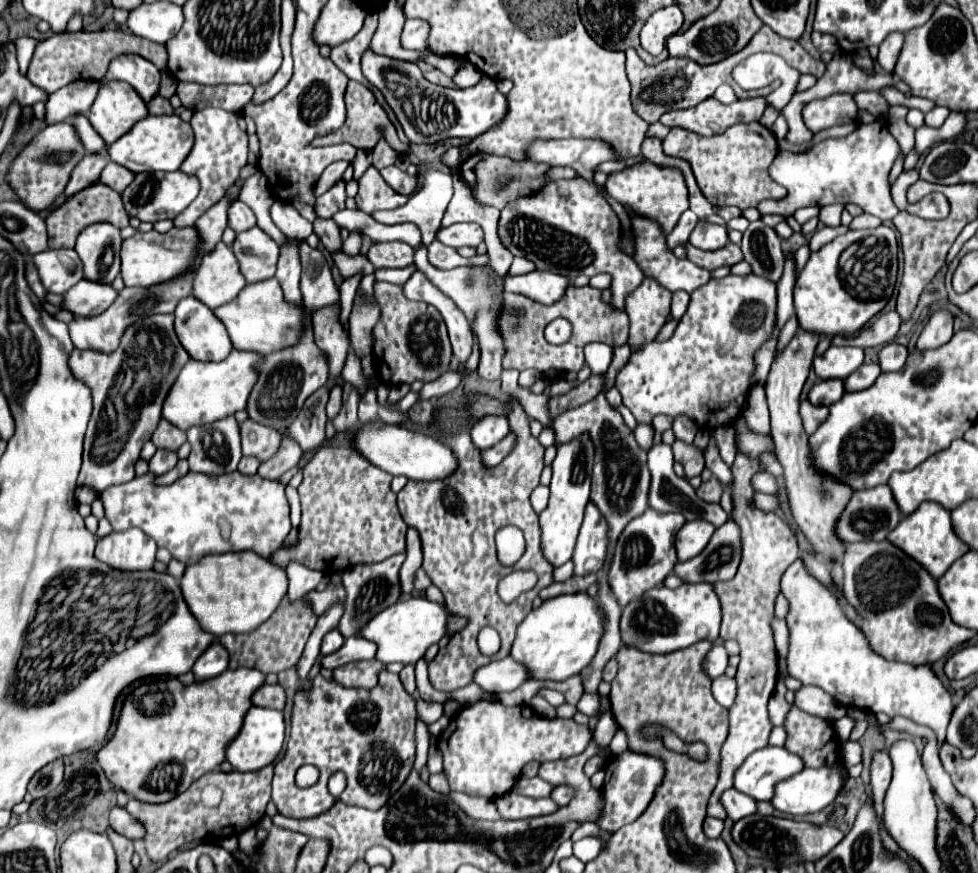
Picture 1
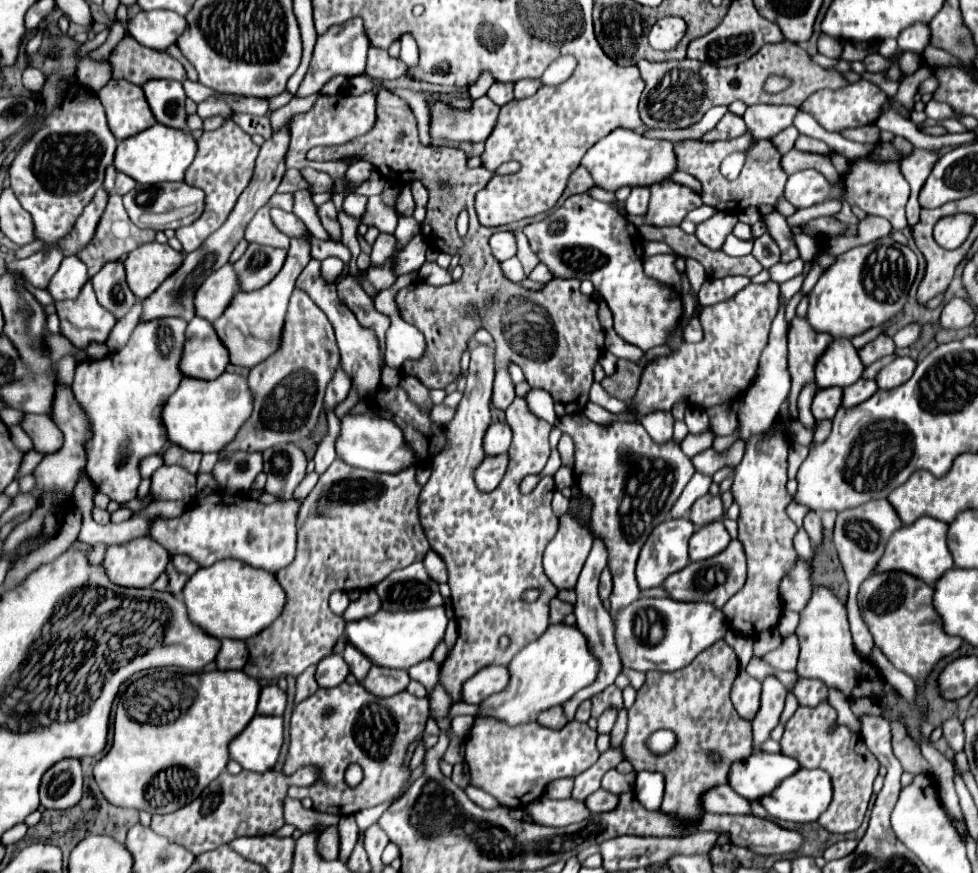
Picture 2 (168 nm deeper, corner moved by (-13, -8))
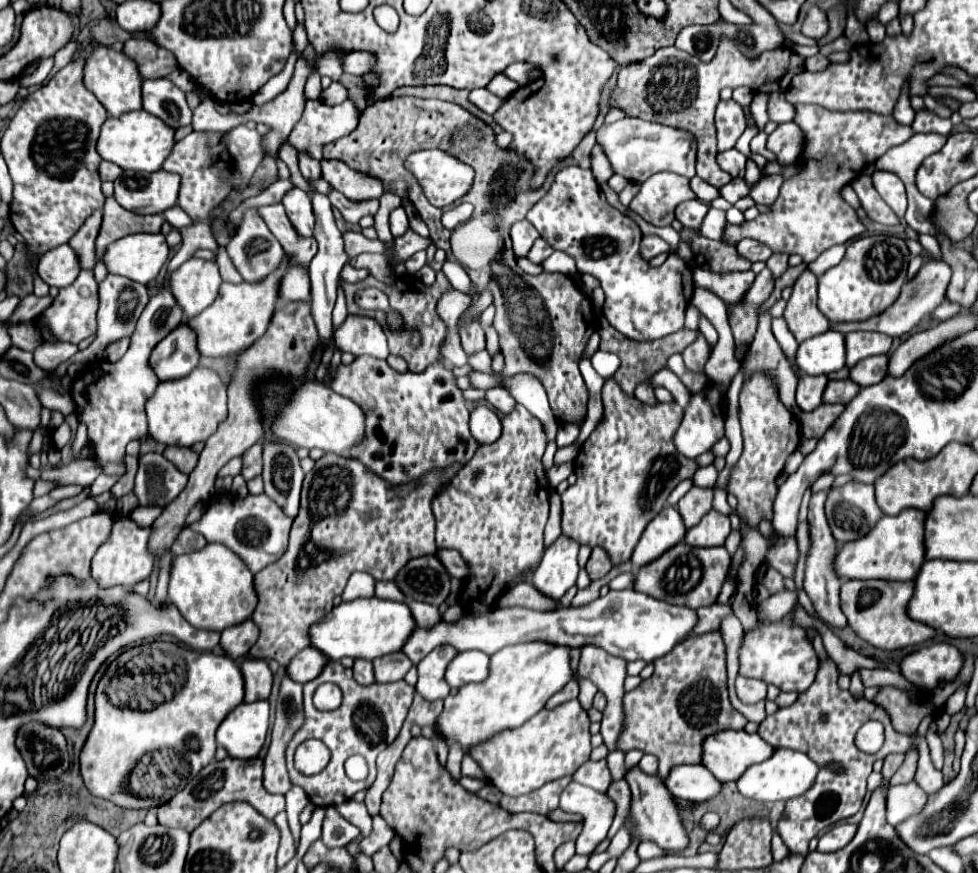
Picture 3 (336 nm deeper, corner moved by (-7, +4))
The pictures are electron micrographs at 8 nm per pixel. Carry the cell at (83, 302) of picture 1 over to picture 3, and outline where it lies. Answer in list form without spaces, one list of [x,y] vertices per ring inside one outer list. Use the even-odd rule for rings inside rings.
[[[82,270],[80,276],[74,280],[74,284],[60,288],[52,306],[44,310],[42,316],[60,342],[80,344],[84,338],[96,332],[96,312],[98,312],[98,284],[94,280],[92,270]]]

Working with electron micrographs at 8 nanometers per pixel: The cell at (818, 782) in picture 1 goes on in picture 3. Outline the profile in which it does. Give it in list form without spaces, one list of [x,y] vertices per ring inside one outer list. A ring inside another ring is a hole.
[[[778,748],[770,760],[756,764],[754,768],[742,774],[742,778],[738,780],[738,790],[742,796],[754,798],[758,802],[778,802],[778,800],[788,802],[792,798],[806,794],[814,786],[816,774],[818,774],[818,766],[806,754]]]

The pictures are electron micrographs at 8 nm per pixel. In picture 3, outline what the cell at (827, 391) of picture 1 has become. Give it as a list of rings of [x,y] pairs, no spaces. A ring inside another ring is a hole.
[[[804,374],[798,380],[798,390],[796,390],[796,402],[804,412],[810,412],[822,404],[822,394],[828,384],[826,376],[808,376]]]

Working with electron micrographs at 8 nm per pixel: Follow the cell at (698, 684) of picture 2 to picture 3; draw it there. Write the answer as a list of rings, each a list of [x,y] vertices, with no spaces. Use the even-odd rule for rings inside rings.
[[[720,630],[690,636],[674,652],[654,660],[654,674],[648,680],[642,680],[638,688],[624,694],[624,724],[622,734],[618,736],[618,750],[642,750],[658,758],[658,776],[666,782],[670,770],[680,764],[700,764],[702,762],[702,744],[708,736],[722,730],[744,730],[746,718],[732,708],[728,700],[728,676],[726,676],[726,646]]]

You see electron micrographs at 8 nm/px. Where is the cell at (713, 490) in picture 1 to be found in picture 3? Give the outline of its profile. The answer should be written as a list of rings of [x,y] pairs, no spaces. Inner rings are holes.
[[[692,486],[692,490],[678,502],[678,512],[686,528],[698,524],[698,520],[710,510],[712,510],[712,488]]]

